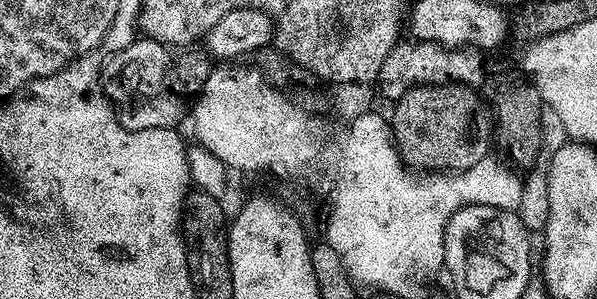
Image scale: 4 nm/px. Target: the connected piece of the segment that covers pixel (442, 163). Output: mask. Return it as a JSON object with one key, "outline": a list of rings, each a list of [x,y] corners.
{"outline":[[[416,85],[408,87],[404,95],[400,95],[394,104],[395,112],[389,115],[389,124],[394,144],[409,159],[411,163],[417,163],[422,168],[431,170],[437,167],[442,173],[449,169],[468,169],[475,155],[472,143],[463,143],[464,130],[467,124],[467,108],[470,106],[468,97],[462,95],[462,90],[451,85]]]}

